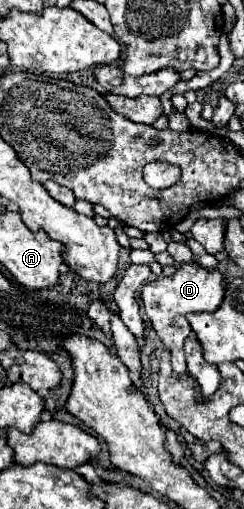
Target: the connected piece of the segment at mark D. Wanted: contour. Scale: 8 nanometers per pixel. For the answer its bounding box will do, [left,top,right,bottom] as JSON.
[141,262,225,374]

